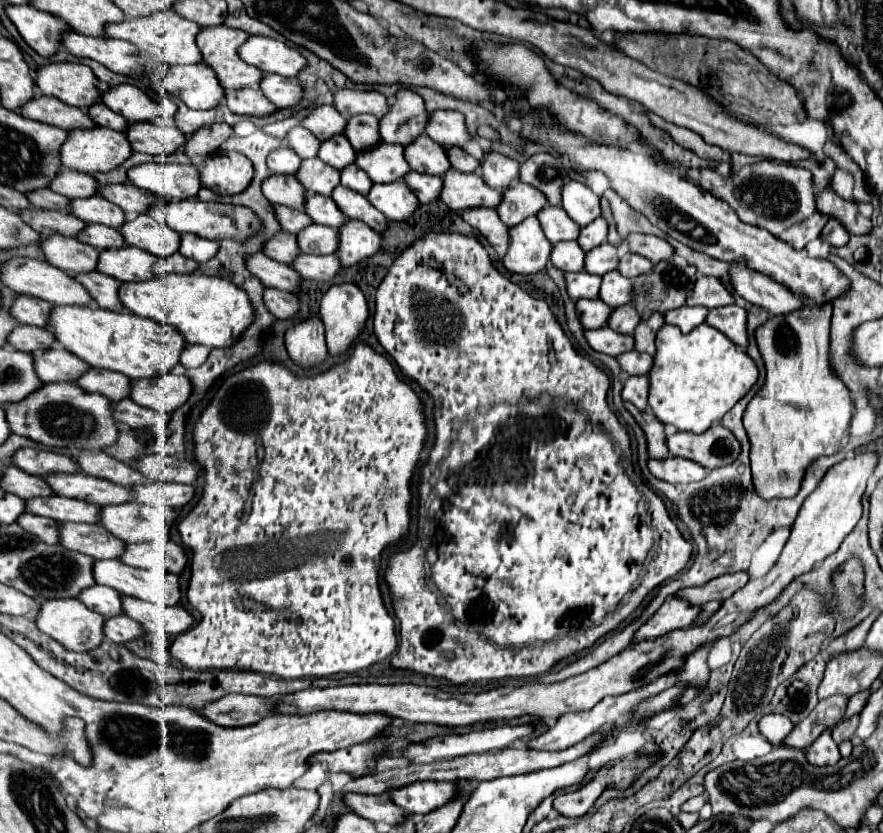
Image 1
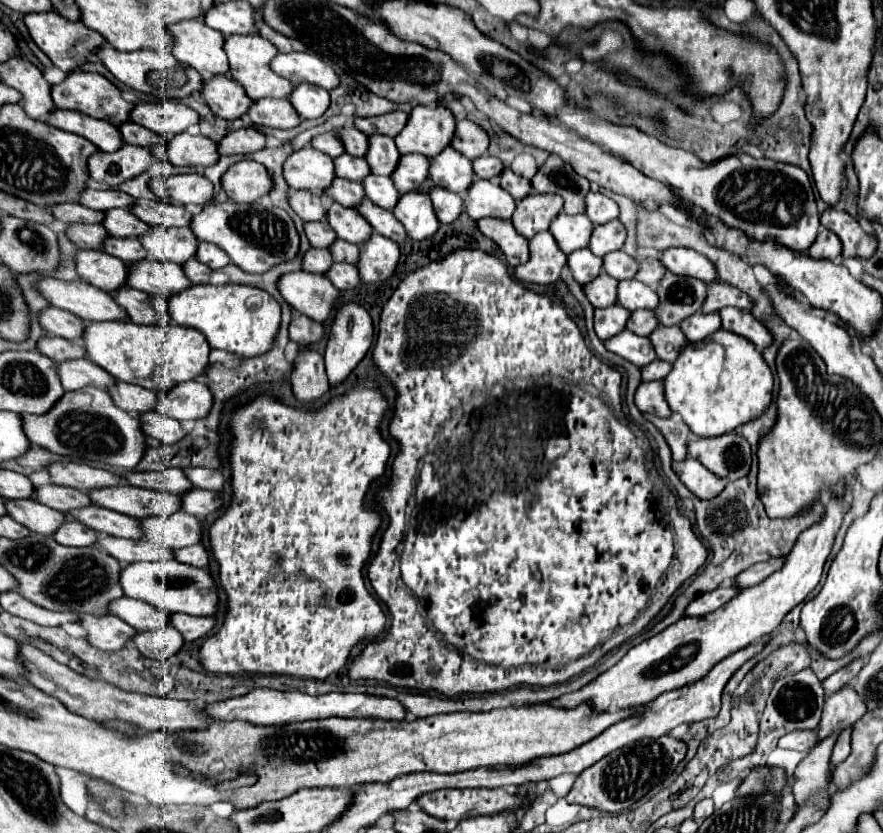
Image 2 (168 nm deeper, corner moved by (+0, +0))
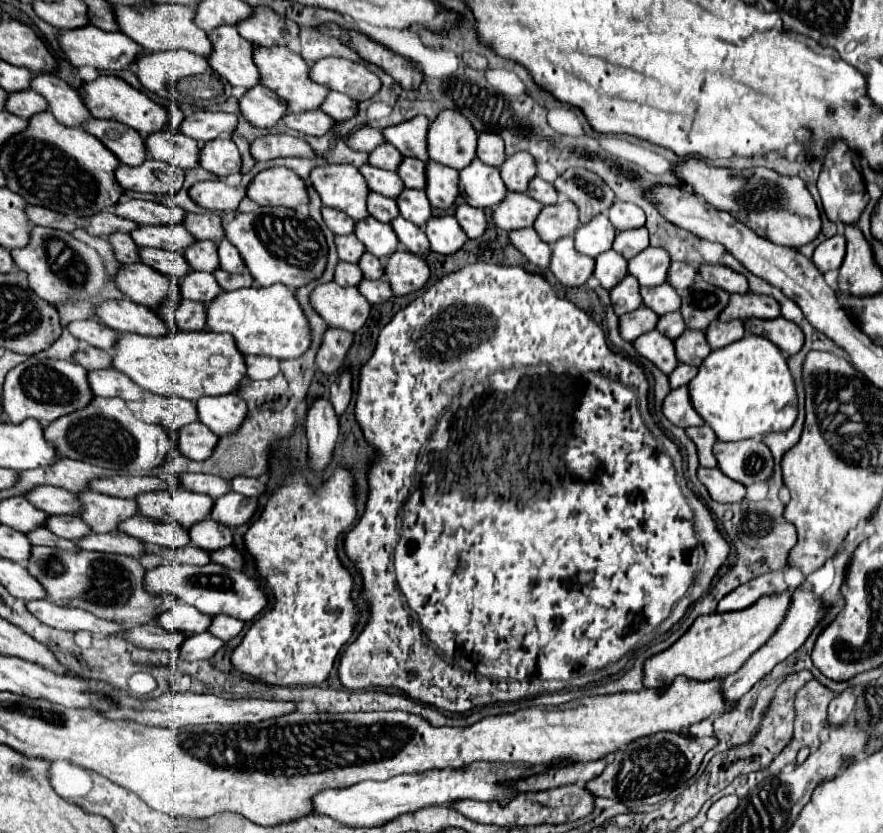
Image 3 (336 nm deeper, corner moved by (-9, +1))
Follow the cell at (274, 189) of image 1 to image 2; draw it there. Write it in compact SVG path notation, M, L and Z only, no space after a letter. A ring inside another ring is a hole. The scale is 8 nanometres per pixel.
M290 189L290 207L304 221L326 221L326 203L318 193Z

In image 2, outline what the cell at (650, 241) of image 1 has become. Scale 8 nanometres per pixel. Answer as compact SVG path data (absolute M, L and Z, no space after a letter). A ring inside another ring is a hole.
M670 247L662 253L664 267L676 275L684 275L684 277L694 277L704 281L706 285L712 285L718 281L716 275L716 267L710 263L708 257L692 251L692 249L684 249L684 247Z

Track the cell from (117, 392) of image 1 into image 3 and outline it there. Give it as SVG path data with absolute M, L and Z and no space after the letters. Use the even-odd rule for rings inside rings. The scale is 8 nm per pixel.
M147 392L145 398L133 402L133 410L145 422L159 424L175 432L189 422L197 422L195 402L187 402L183 398L167 398Z

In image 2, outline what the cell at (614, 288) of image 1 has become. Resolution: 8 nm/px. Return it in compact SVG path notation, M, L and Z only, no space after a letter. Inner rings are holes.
M628 279L628 281L618 283L618 303L630 311L656 309L658 307L658 295L652 287L644 285L636 279Z

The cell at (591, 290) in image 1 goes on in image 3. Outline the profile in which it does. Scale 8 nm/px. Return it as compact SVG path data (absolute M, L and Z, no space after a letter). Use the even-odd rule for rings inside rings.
M625 276L619 284L615 284L609 290L609 298L611 298L613 310L615 310L617 316L639 308L641 306L641 296L639 296L637 280L633 276Z

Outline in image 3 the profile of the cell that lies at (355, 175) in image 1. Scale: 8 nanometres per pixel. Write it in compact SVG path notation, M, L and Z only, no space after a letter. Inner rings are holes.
M405 188L397 196L397 208L405 220L415 222L417 226L423 226L431 218L431 206L425 198L425 190Z

